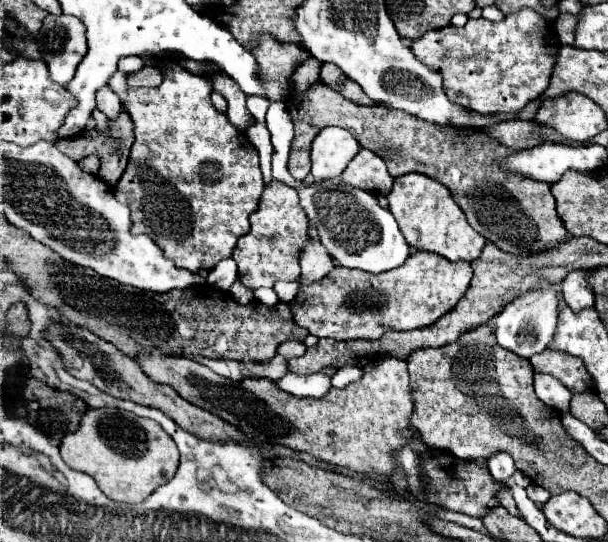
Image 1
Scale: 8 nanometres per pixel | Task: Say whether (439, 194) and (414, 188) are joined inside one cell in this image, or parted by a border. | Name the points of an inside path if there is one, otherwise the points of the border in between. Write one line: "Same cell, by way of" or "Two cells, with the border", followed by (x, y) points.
Same cell, by way of (427, 181)

